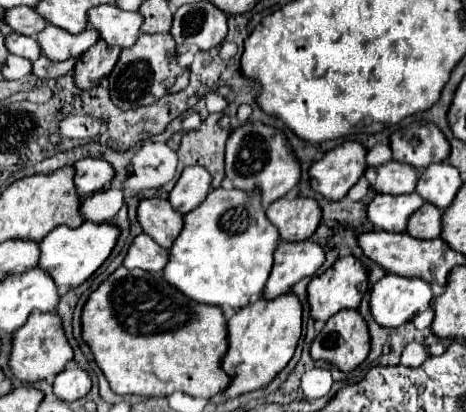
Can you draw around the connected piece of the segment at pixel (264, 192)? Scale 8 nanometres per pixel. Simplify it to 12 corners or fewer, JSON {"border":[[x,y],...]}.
{"border":[[246,122],[226,142],[226,178],[264,206],[298,184],[280,130]]}

